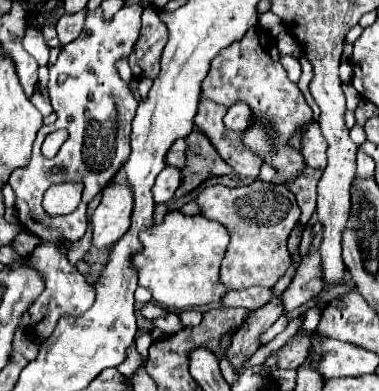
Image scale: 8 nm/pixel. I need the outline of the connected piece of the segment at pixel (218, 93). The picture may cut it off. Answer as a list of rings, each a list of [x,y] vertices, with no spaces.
[[[250,27],[250,31],[246,31],[240,41],[216,55],[210,73],[202,83],[202,95],[226,107],[234,105],[236,101],[250,105],[254,113],[254,125],[244,133],[244,143],[268,165],[276,167],[278,183],[294,179],[304,169],[302,155],[290,149],[286,141],[296,133],[300,125],[312,121],[312,109],[306,105],[298,85],[288,79],[284,67],[280,65],[276,39],[272,35],[260,27]]]

